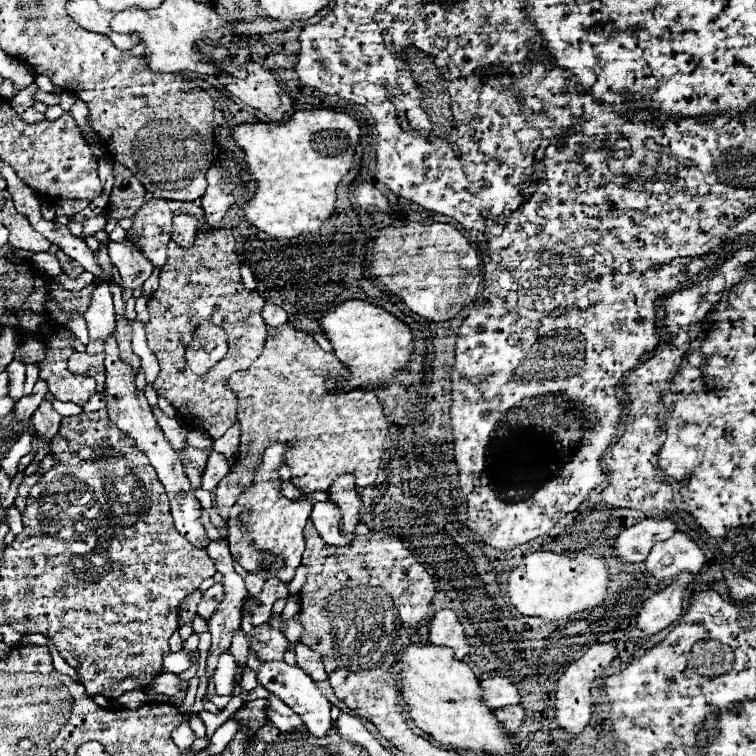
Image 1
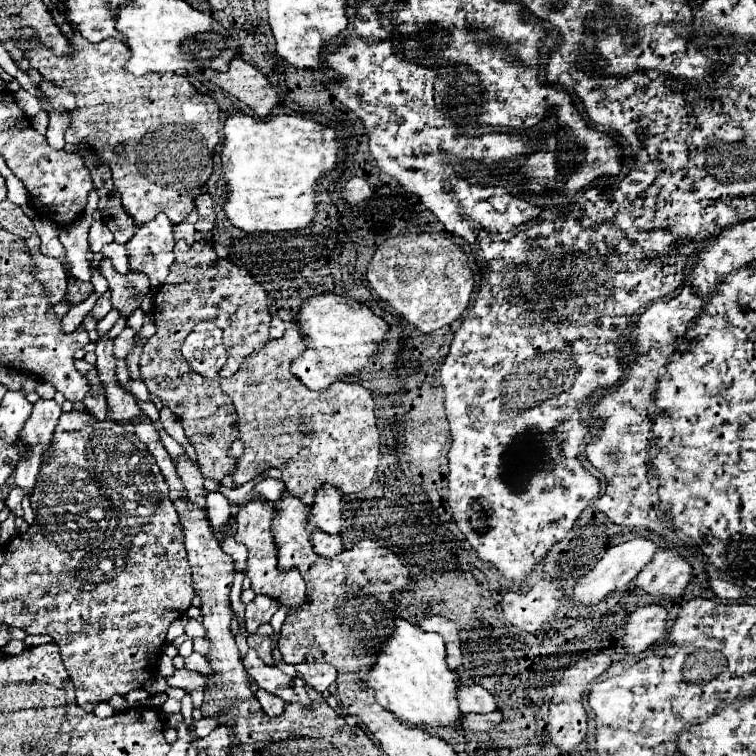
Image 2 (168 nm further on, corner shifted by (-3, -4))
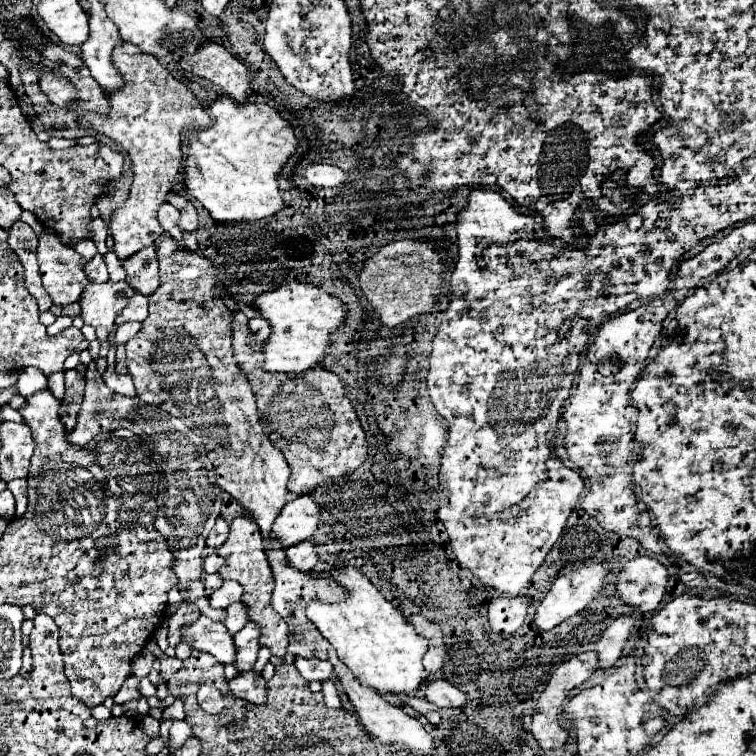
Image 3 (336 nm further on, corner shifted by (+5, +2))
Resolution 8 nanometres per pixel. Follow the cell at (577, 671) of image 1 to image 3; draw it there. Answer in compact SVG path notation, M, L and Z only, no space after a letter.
M589 651L589 653L579 653L579 655L571 657L569 661L561 663L559 669L557 669L557 671L553 673L553 677L549 679L549 685L545 687L545 691L543 691L543 693L539 695L539 699L537 699L535 713L533 713L533 721L531 721L531 733L533 733L533 737L537 739L537 743L539 743L541 749L561 749L561 747L565 745L565 741L567 741L567 729L563 729L563 727L559 725L561 707L563 707L563 703L567 701L569 693L591 677L591 673L595 671L595 667L597 667L597 655L595 655L593 651Z

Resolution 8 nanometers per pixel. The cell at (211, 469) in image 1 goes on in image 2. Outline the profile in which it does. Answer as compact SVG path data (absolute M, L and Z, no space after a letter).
M207 493L207 513L209 513L209 521L213 523L213 531L221 531L229 519L231 519L231 507L229 501L223 493Z

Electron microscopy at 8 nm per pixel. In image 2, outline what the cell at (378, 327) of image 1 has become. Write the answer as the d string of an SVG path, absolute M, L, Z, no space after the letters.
M319 295L305 301L297 321L309 343L305 353L291 365L291 373L313 391L325 391L331 383L343 381L373 363L379 355L379 345L389 333L389 325L369 307L339 295Z

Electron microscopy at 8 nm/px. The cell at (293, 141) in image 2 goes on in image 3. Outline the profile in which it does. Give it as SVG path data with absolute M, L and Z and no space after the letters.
M223 95L211 103L211 125L205 129L191 131L189 151L185 165L185 191L197 199L215 221L247 221L265 219L275 215L283 207L281 193L277 191L277 175L297 147L297 137L291 125L267 103L235 103Z

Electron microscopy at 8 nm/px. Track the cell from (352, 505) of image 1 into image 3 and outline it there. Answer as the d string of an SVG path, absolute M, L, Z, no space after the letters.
M299 495L289 501L273 523L271 537L283 549L309 539L319 525L319 507L309 495Z

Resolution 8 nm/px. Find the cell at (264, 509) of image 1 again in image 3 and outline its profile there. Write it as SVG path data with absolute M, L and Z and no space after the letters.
M237 517L231 525L229 525L229 537L227 541L221 545L221 549L217 551L217 555L221 555L225 559L225 565L217 571L217 575L227 581L233 579L237 583L241 583L243 587L243 597L241 603L249 609L249 621L253 621L259 631L259 645L271 649L271 655L277 657L285 657L287 653L287 645L289 645L289 637L287 637L287 623L283 621L283 617L279 613L275 613L275 609L271 607L271 593L273 593L273 573L265 555L265 547L263 547L263 537L261 531L257 529L257 523L249 517Z

